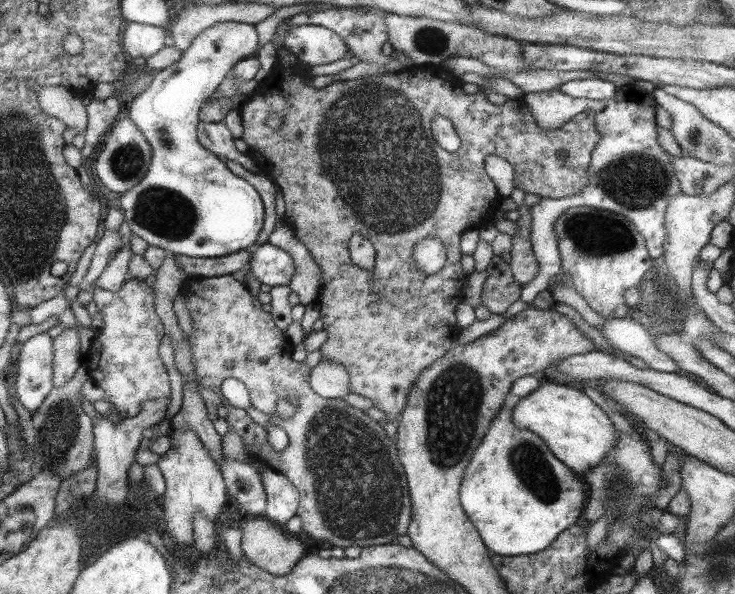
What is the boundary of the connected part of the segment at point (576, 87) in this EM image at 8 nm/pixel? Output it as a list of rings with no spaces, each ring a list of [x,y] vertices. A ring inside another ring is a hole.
[[[600,78],[576,79],[566,82],[557,88],[558,92],[567,93],[567,96],[604,101],[614,97],[618,87]]]

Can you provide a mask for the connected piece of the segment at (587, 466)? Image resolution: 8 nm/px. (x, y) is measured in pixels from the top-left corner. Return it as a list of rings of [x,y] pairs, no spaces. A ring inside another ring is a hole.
[[[547,379],[530,396],[513,403],[512,423],[542,436],[555,456],[581,475],[596,468],[618,444],[612,420],[584,392]]]

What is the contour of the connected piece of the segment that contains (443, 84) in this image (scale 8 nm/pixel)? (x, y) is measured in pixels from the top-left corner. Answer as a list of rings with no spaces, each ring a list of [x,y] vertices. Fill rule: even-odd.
[[[279,61],[274,64],[269,77],[266,77],[260,84],[256,85],[256,90],[250,95],[250,99],[240,108],[239,113],[242,117],[244,133],[241,139],[249,146],[246,155],[253,158],[258,164],[260,173],[270,177],[283,193],[285,200],[285,220],[292,226],[295,238],[304,244],[312,258],[320,266],[320,278],[322,278],[322,291],[316,297],[315,302],[320,304],[320,320],[323,322],[323,329],[328,332],[326,343],[321,346],[323,360],[332,360],[338,364],[344,364],[350,378],[350,390],[352,393],[359,394],[372,400],[374,408],[382,410],[386,414],[384,422],[396,422],[398,416],[407,406],[408,395],[412,392],[412,385],[419,379],[420,373],[432,366],[436,360],[444,357],[451,347],[456,344],[459,334],[459,326],[456,322],[456,306],[464,303],[462,294],[463,286],[467,274],[462,270],[462,230],[477,229],[478,226],[488,222],[490,212],[494,212],[498,206],[492,206],[492,202],[498,198],[498,190],[494,182],[488,178],[484,172],[484,160],[488,154],[496,154],[508,161],[515,168],[515,186],[524,190],[527,194],[538,194],[544,198],[564,198],[574,195],[574,193],[584,189],[588,185],[587,169],[591,165],[591,152],[601,140],[601,134],[597,132],[595,113],[587,109],[568,123],[556,128],[555,130],[543,130],[533,117],[531,110],[519,99],[508,99],[505,104],[496,106],[487,100],[487,97],[480,90],[474,94],[465,94],[462,90],[463,82],[457,78],[453,70],[440,65],[412,65],[398,73],[379,73],[367,74],[354,80],[334,81],[330,85],[317,89],[307,85],[308,75],[304,67],[295,66],[286,68]],[[278,113],[282,115],[284,124],[281,128],[273,130],[266,126],[268,115]],[[436,116],[444,116],[452,122],[455,132],[461,139],[460,148],[453,153],[445,151],[433,138],[431,123]],[[356,234],[362,234],[366,240],[372,242],[376,251],[376,260],[373,270],[366,270],[356,266],[352,262],[348,250],[350,238]],[[426,238],[440,238],[446,248],[446,264],[442,270],[436,274],[425,274],[416,268],[416,262],[412,258],[414,246]],[[400,310],[424,310],[430,314],[398,314]]]

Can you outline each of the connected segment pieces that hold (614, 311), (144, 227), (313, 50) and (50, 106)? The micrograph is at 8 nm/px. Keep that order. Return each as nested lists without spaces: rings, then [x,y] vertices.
[[[572,207],[556,220],[553,232],[559,247],[561,270],[590,308],[605,319],[626,317],[629,305],[624,293],[636,287],[653,264],[647,242],[635,224],[614,212]]]
[[[220,22],[220,24],[214,24],[214,26],[206,28],[206,30],[202,30],[202,32],[192,40],[192,44],[188,46],[188,50],[184,51],[182,58],[178,60],[176,64],[172,64],[168,66],[168,68],[157,72],[150,86],[146,88],[146,91],[141,92],[138,97],[127,103],[128,109],[130,110],[129,120],[134,121],[140,132],[143,133],[143,136],[147,138],[148,145],[151,146],[152,150],[152,159],[147,176],[143,179],[142,183],[132,188],[132,190],[122,194],[120,208],[123,212],[123,217],[126,222],[128,222],[128,226],[130,226],[130,230],[134,232],[135,236],[142,238],[142,240],[149,246],[162,248],[172,255],[182,254],[183,256],[196,258],[228,256],[239,250],[253,249],[256,247],[258,234],[262,232],[262,224],[264,224],[264,204],[262,204],[262,200],[260,200],[260,196],[258,196],[258,192],[254,190],[252,184],[248,184],[244,178],[238,178],[236,174],[232,174],[227,168],[227,164],[222,162],[219,157],[214,155],[214,153],[210,153],[204,146],[202,146],[202,144],[200,144],[197,136],[197,127],[201,122],[199,120],[199,115],[204,104],[215,95],[218,86],[222,84],[222,80],[224,80],[224,78],[228,76],[228,73],[232,71],[232,67],[236,66],[236,63],[238,63],[239,60],[250,57],[250,54],[258,48],[258,42],[260,42],[260,40],[258,39],[255,25],[242,22]]]
[[[312,24],[290,28],[284,39],[284,47],[308,67],[335,63],[350,51],[348,44],[344,44],[336,32]]]
[[[40,85],[37,91],[41,106],[47,114],[64,120],[70,129],[86,136],[89,131],[89,108],[76,92],[60,85]]]

